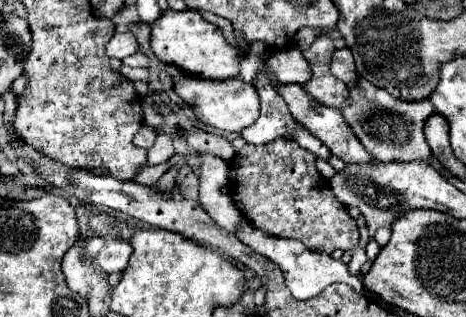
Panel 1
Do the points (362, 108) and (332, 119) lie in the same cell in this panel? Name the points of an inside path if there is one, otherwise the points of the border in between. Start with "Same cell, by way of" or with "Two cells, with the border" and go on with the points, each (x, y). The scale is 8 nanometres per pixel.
Two cells, with the border (343, 112), (345, 121), (350, 125), (350, 128), (353, 128), (357, 139), (361, 141), (363, 147), (372, 155), (372, 158)

